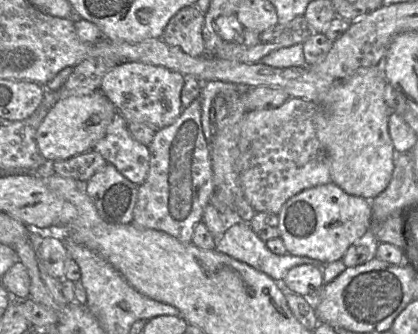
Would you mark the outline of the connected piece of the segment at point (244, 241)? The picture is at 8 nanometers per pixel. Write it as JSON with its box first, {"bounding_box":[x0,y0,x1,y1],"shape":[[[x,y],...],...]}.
{"bounding_box":[215,222,329,284],"shape":[[[245,222],[229,223],[224,234],[217,239],[215,249],[267,274],[281,284],[294,266],[312,264],[323,270],[329,264],[306,256],[277,255],[268,249],[265,241]]]}

